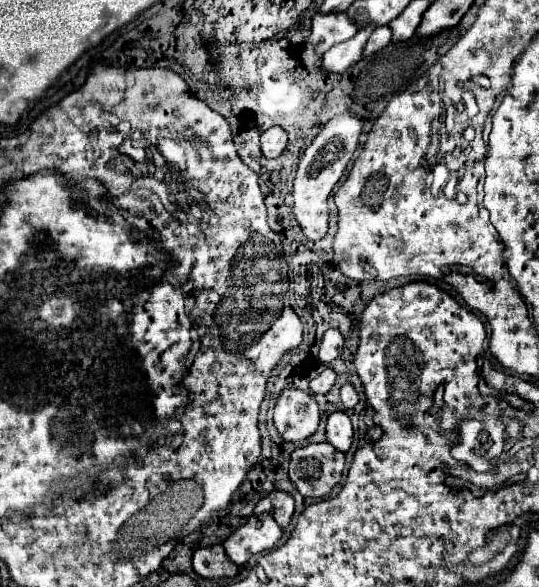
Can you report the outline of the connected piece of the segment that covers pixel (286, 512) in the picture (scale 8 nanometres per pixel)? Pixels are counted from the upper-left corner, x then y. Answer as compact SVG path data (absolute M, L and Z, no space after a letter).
M270 492L254 510L256 516L262 516L264 512L272 512L280 528L288 528L294 512L294 498L286 492Z

